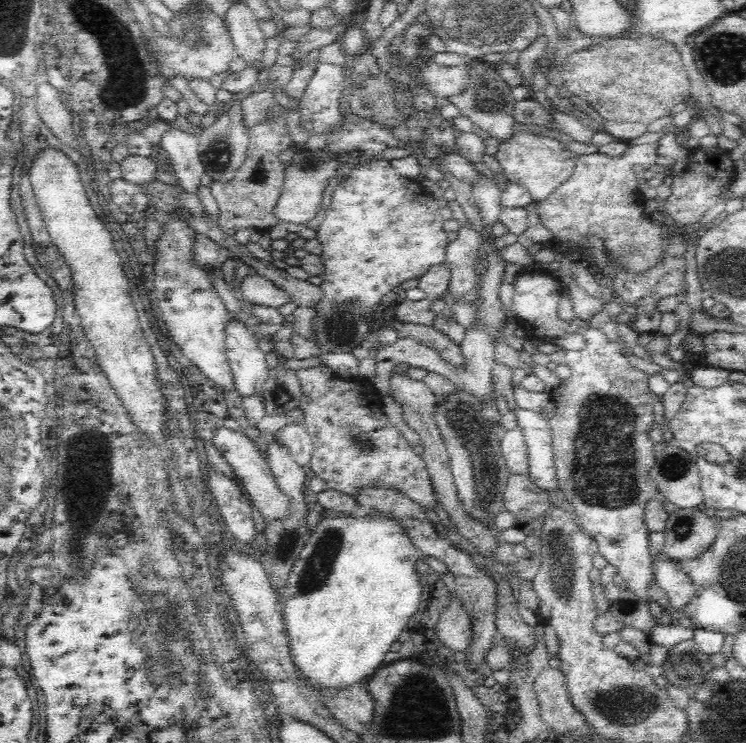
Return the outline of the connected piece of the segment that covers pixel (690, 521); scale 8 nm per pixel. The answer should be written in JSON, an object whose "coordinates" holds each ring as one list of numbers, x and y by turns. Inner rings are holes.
{"coordinates":[[678,509,668,515,662,555,675,562,701,556,717,536,712,513,699,509]]}

